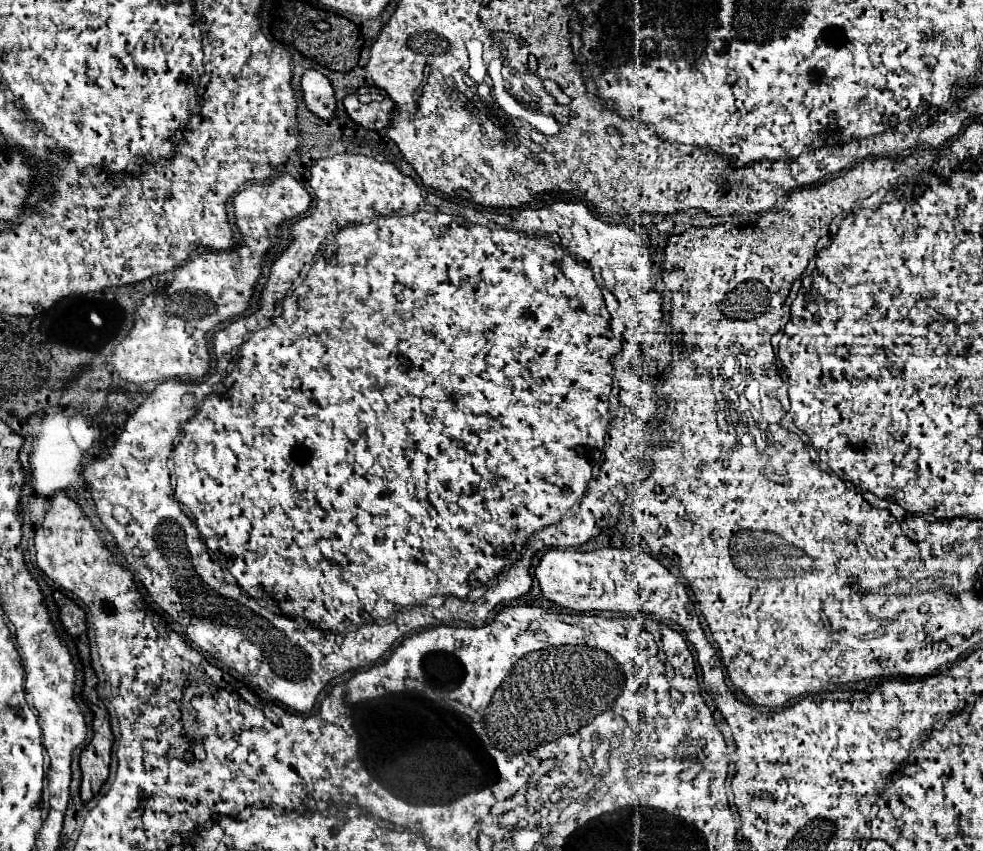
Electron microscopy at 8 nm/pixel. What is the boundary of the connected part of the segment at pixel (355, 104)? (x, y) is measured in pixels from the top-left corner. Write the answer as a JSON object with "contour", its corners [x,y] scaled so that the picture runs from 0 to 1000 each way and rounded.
{"contour":[[[370,101],[358,108],[350,115],[350,125],[356,139],[374,153],[395,150],[401,132],[401,120],[397,113],[383,101]]]}

